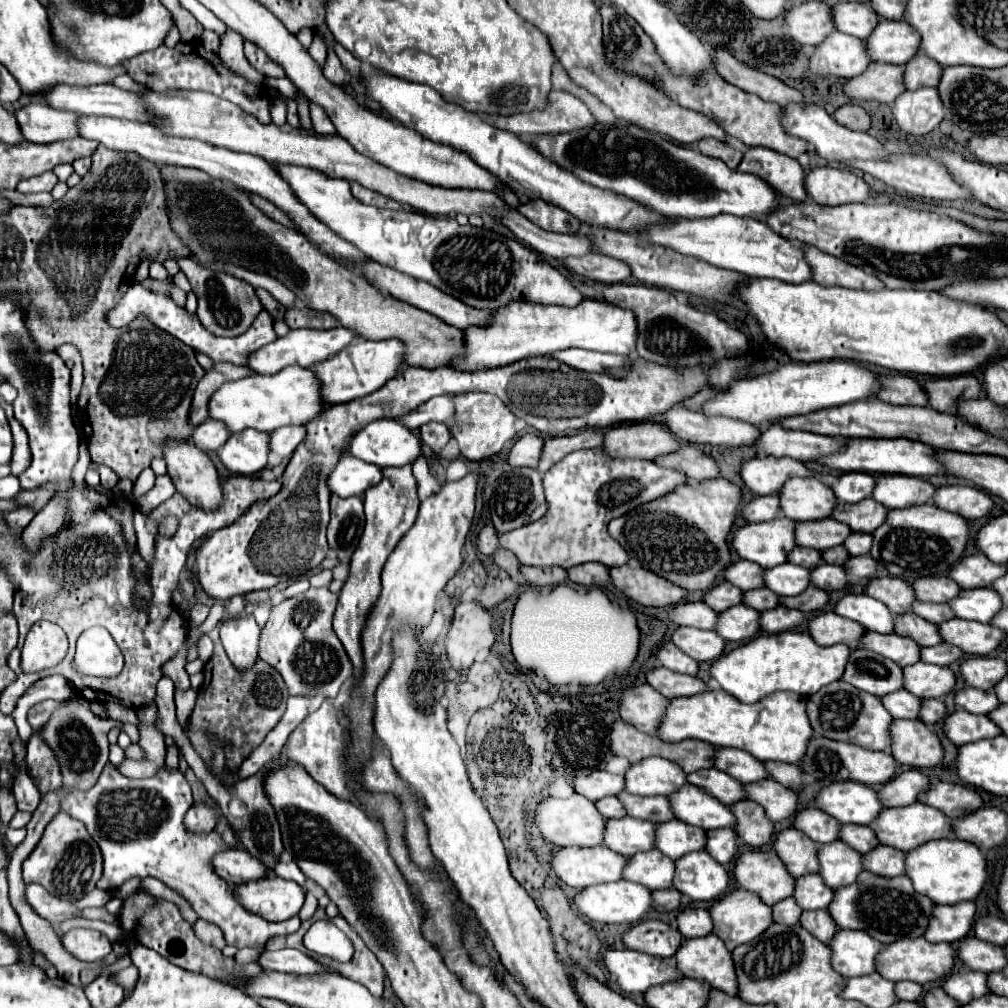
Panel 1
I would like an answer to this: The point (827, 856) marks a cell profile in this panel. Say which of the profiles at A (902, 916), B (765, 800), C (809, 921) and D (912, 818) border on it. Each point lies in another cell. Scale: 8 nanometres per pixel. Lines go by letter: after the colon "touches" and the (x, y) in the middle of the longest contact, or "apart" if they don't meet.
A: touches (851, 883)
B: apart
C: apart
D: apart

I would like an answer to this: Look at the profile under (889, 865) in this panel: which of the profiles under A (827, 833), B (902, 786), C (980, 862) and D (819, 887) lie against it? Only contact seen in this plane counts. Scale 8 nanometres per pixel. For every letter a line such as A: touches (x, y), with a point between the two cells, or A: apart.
A: apart
B: apart
C: touches (904, 864)
D: apart

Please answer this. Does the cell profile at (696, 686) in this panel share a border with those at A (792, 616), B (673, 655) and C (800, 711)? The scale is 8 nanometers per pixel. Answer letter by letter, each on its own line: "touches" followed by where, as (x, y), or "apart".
A: apart
B: touches (677, 671)
C: touches (689, 695)

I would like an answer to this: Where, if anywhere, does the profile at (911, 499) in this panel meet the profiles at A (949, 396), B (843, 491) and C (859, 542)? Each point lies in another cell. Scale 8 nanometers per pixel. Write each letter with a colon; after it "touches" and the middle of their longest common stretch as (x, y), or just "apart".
A: apart
B: touches (873, 486)
C: apart

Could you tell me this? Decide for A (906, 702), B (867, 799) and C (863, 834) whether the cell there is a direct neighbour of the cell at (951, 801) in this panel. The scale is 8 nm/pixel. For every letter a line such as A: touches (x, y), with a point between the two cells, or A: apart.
A: apart
B: apart
C: apart

